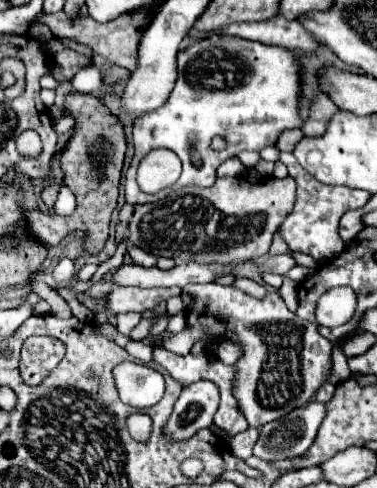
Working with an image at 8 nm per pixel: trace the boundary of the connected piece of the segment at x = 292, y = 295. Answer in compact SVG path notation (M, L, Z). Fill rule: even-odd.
M284 277L282 286L279 289L279 294L284 300L286 306L290 311L295 312L299 305L298 300L298 283Z

